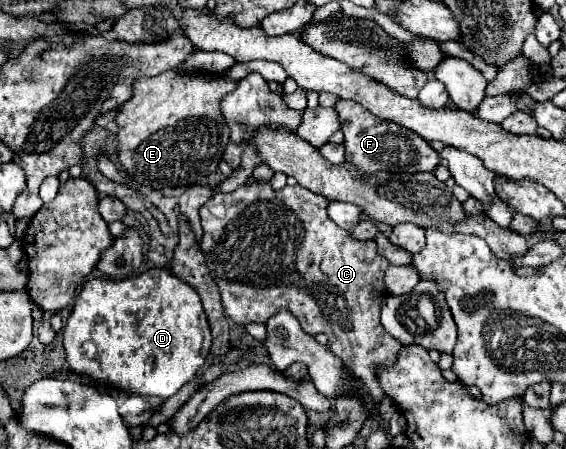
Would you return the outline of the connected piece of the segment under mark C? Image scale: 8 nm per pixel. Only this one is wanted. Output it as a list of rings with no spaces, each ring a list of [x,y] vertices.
[[[251,178],[247,184],[239,186],[237,190],[233,190],[233,192],[229,192],[229,194],[215,194],[209,202],[205,202],[205,204],[201,206],[199,216],[201,216],[201,224],[203,224],[203,232],[205,232],[205,234],[203,234],[203,240],[201,240],[201,250],[203,250],[203,256],[205,256],[205,260],[207,260],[207,268],[209,268],[209,272],[211,272],[211,278],[213,278],[215,284],[219,286],[221,302],[223,302],[223,308],[225,308],[225,316],[227,316],[229,320],[233,320],[235,324],[247,326],[247,324],[251,324],[251,322],[265,322],[265,320],[269,320],[277,310],[287,308],[287,310],[299,320],[301,328],[303,328],[305,332],[309,332],[311,336],[315,336],[315,334],[319,334],[319,332],[327,334],[327,338],[329,338],[329,344],[327,344],[329,350],[331,350],[337,358],[341,358],[343,364],[347,364],[347,368],[351,370],[353,376],[357,376],[357,378],[363,382],[365,390],[375,398],[375,402],[381,402],[383,390],[381,390],[381,386],[379,386],[379,382],[377,382],[377,378],[375,378],[375,370],[377,370],[379,366],[387,366],[387,364],[391,366],[391,364],[395,362],[395,358],[397,358],[401,346],[403,346],[399,340],[395,340],[391,334],[387,334],[387,330],[385,330],[385,328],[381,326],[381,322],[379,322],[379,308],[381,308],[381,302],[383,302],[383,298],[389,294],[387,288],[385,288],[385,282],[383,282],[383,276],[385,276],[385,270],[389,268],[389,262],[383,260],[383,256],[379,256],[379,252],[377,252],[377,248],[375,248],[375,240],[355,240],[355,238],[351,238],[349,232],[341,230],[335,222],[331,222],[329,216],[327,216],[327,204],[331,204],[331,202],[329,202],[325,196],[319,196],[319,194],[315,194],[315,192],[311,192],[311,190],[307,190],[307,188],[303,188],[303,186],[299,186],[299,184],[295,184],[295,186],[285,186],[283,190],[273,190],[269,182],[253,180],[253,178]]]

